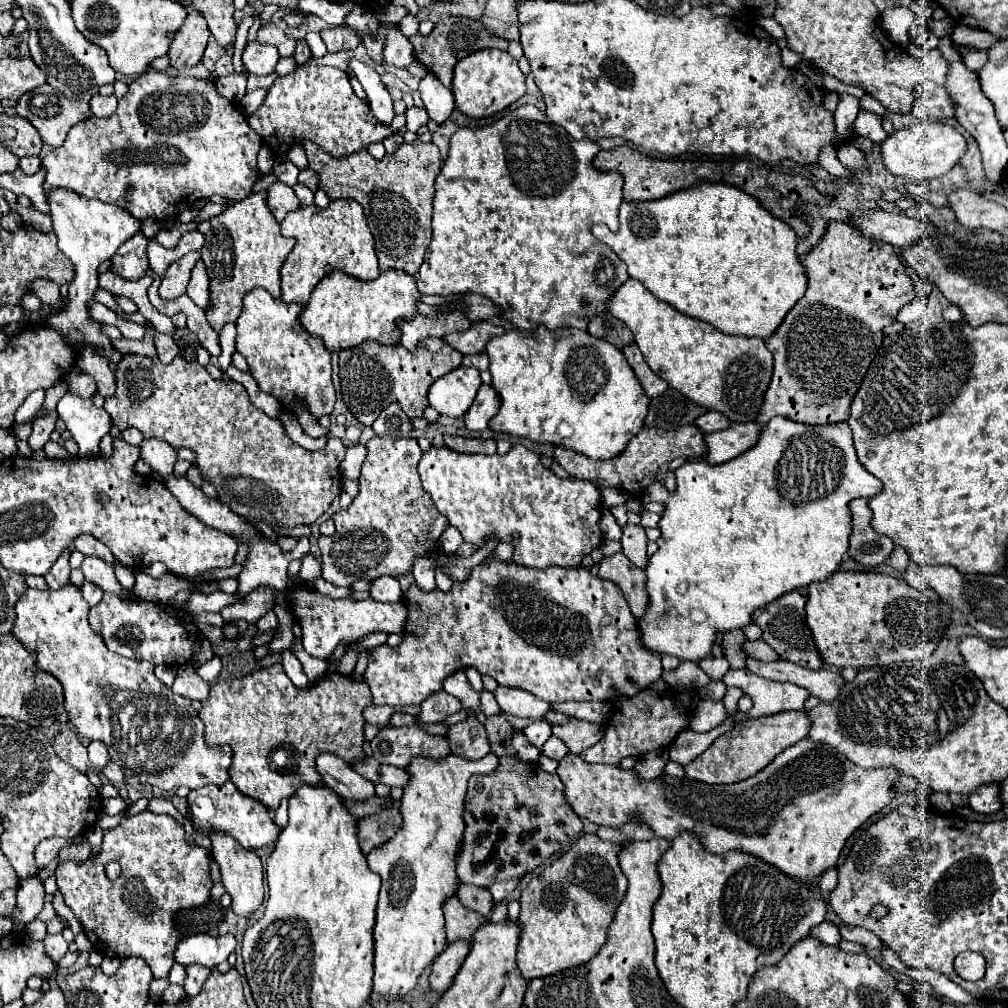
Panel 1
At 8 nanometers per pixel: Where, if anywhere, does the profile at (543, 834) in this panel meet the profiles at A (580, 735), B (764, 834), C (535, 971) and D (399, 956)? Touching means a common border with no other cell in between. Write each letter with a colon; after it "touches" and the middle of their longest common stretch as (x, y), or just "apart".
A: apart
B: touches (565, 799)
C: touches (563, 851)
D: touches (462, 816)

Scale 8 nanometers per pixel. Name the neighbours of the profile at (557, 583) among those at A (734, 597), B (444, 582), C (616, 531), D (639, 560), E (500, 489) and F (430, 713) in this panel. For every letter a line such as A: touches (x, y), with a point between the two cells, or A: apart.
A: touches (642, 644)
B: touches (445, 591)
C: apart
D: apart
E: touches (545, 567)
F: touches (429, 695)

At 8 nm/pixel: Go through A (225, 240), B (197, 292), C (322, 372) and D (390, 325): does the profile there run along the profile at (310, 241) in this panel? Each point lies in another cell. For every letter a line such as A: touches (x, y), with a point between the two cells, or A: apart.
A: touches (286, 256)
B: apart
C: touches (291, 302)
D: touches (342, 271)

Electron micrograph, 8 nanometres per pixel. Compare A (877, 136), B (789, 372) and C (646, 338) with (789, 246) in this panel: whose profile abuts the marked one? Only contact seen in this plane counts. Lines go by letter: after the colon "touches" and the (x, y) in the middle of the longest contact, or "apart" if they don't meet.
A: apart
B: touches (795, 303)
C: touches (691, 315)

